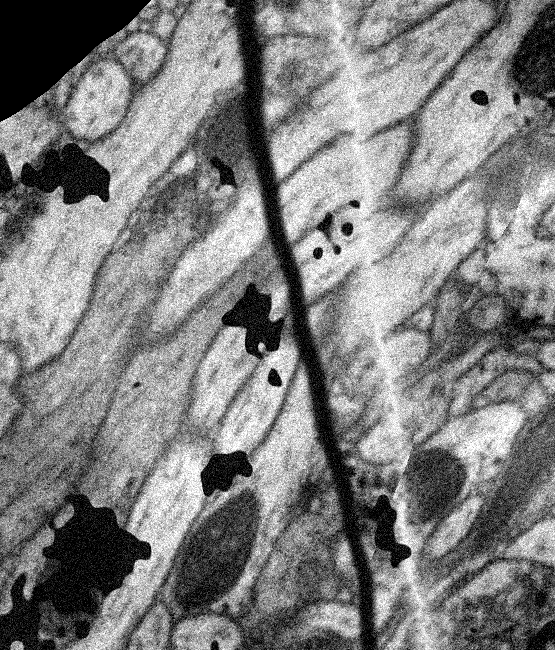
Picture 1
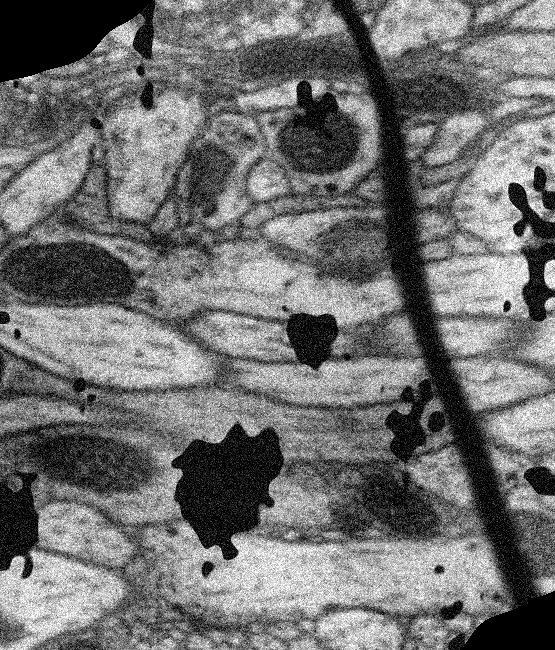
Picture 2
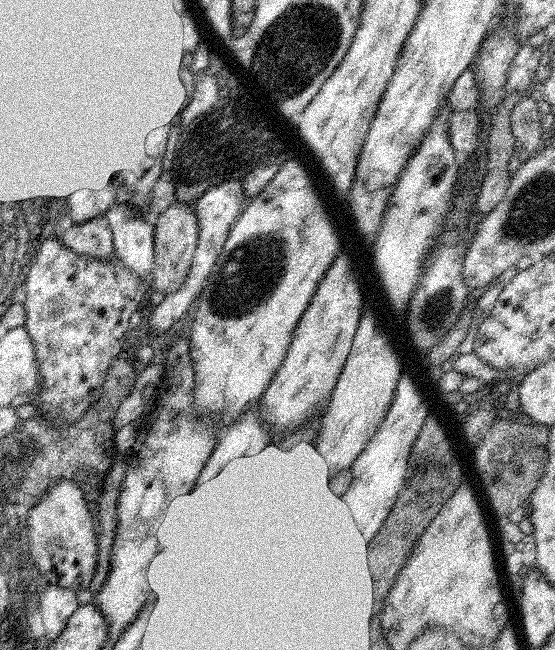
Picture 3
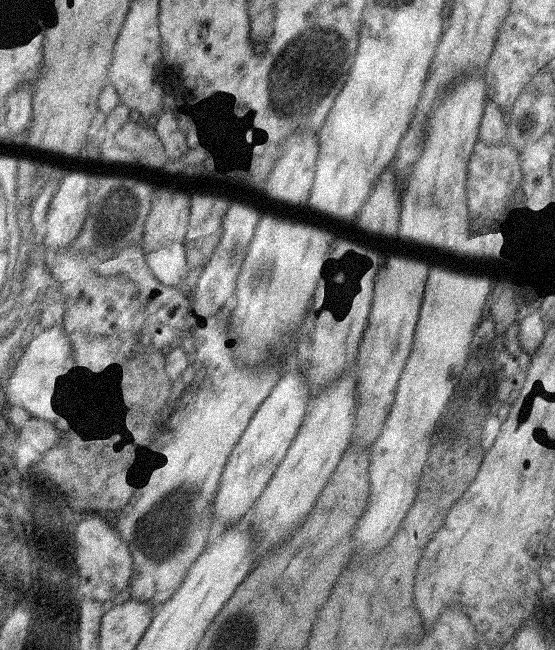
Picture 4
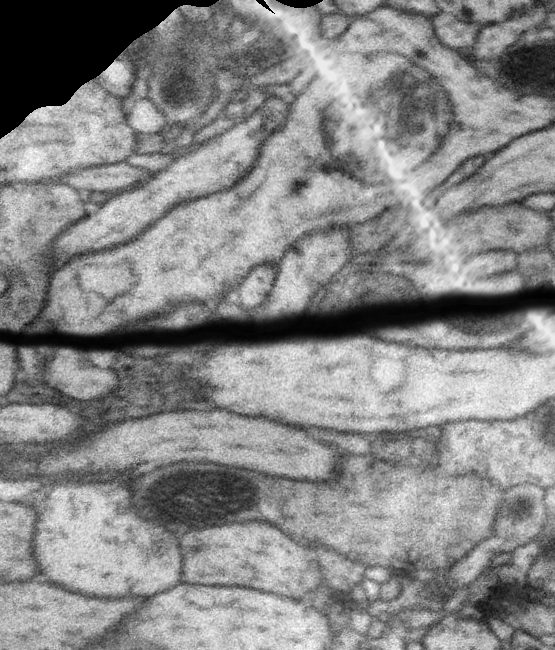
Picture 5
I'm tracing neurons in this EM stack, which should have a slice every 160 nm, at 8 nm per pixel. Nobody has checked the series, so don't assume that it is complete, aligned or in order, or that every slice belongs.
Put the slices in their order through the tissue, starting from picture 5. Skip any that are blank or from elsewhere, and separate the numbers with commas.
5, 2, 1, 4, 3

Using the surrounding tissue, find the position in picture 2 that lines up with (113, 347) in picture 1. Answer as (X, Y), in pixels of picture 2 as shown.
(163, 476)

